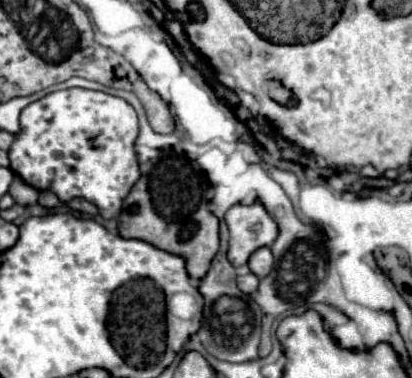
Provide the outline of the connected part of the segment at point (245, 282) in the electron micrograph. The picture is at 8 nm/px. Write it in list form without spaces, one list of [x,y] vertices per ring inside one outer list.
[[[248,273],[248,275],[244,275],[244,277],[238,277],[236,281],[238,281],[240,291],[244,291],[246,295],[250,295],[250,293],[254,293],[254,291],[258,289],[258,281],[260,281],[260,279],[258,279],[254,273]]]

